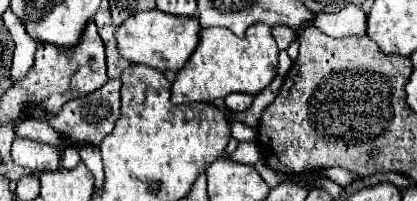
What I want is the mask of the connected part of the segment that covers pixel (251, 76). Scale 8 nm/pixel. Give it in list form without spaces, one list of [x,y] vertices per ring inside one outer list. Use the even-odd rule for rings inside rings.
[[[255,24],[247,30],[247,38],[237,38],[227,28],[207,28],[201,30],[201,42],[193,52],[193,58],[177,72],[177,78],[171,88],[173,104],[191,104],[191,102],[215,102],[229,96],[231,92],[259,94],[267,88],[277,76],[277,58],[279,48],[271,34],[269,26]]]

